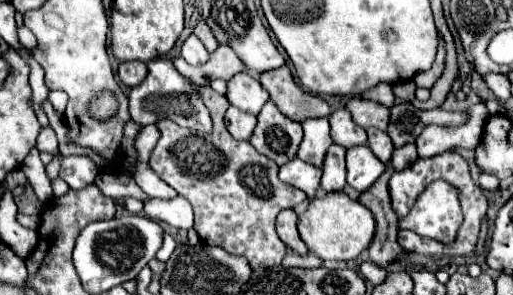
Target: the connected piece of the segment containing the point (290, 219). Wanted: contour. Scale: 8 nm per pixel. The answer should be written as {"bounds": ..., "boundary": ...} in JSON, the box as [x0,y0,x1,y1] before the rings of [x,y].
{"bounds":[276,209,308,255],"boundary":[[[284,209],[284,211],[280,211],[278,217],[276,217],[276,231],[278,231],[280,239],[282,239],[292,251],[296,251],[296,253],[300,253],[300,255],[306,255],[308,249],[306,249],[306,245],[302,243],[300,235],[298,235],[298,231],[296,231],[296,219],[298,219],[298,215],[296,215],[294,209]]]}

